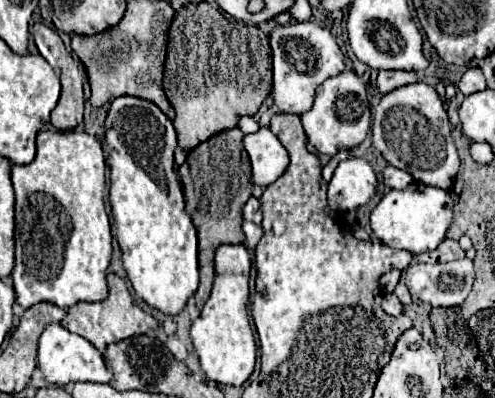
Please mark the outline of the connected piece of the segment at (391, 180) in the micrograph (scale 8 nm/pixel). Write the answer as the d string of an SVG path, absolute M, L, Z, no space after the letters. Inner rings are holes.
M387 166L385 172L383 172L383 176L385 176L385 184L389 188L405 188L405 186L409 186L409 182L413 182L413 178L411 178L409 172L399 170L395 166Z

